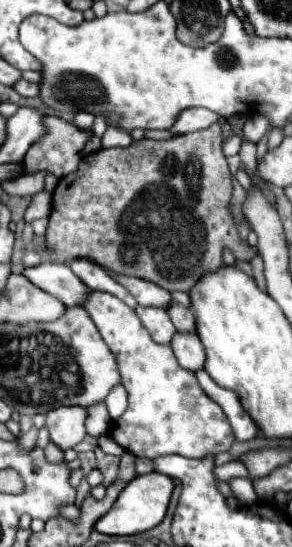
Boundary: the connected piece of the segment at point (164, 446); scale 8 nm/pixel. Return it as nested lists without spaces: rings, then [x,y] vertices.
[[[90,290],[86,300],[82,302],[82,308],[90,314],[92,322],[96,324],[98,332],[102,334],[104,342],[108,348],[116,354],[116,360],[120,362],[120,374],[122,374],[122,384],[128,392],[128,408],[126,412],[114,422],[114,428],[110,430],[110,436],[128,452],[132,452],[138,458],[160,458],[168,454],[178,454],[184,458],[206,458],[206,456],[216,456],[220,452],[228,452],[234,438],[232,426],[228,422],[228,416],[216,402],[212,402],[204,390],[200,390],[200,384],[196,382],[194,372],[182,368],[176,362],[176,356],[168,344],[158,344],[152,340],[144,324],[140,322],[138,314],[134,308],[124,306],[116,296],[104,294],[98,290]]]

